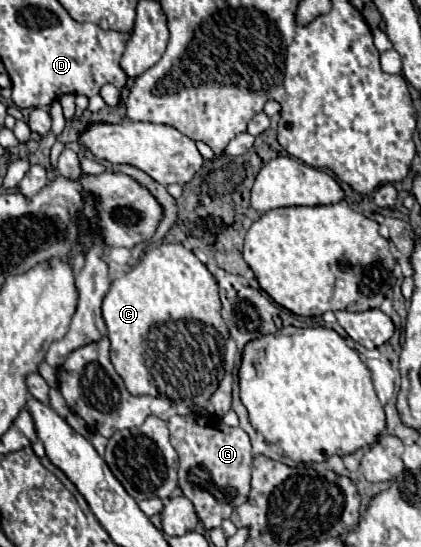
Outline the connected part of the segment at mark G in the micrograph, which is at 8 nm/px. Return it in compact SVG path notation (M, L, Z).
M172 416L168 420L170 440L180 456L178 486L182 494L194 504L198 518L206 530L220 528L232 510L246 502L250 492L250 438L236 426L226 426L220 418L206 416Z

